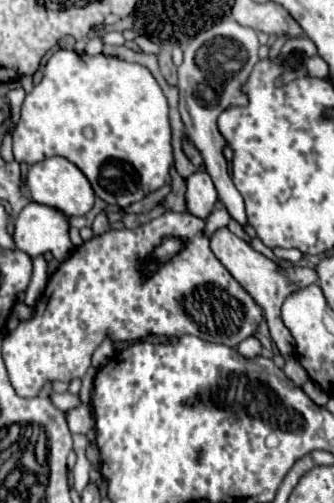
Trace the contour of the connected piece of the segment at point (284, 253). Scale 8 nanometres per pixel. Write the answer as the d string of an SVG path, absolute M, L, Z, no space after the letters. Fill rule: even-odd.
M277 247L273 253L275 253L277 259L285 259L285 261L291 261L291 263L297 263L303 257L303 253L299 249L281 249L281 247Z

